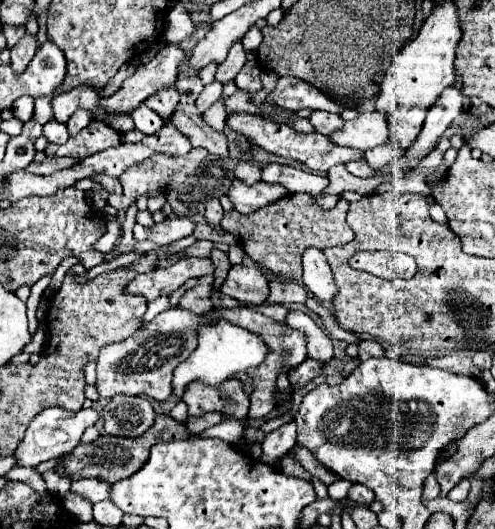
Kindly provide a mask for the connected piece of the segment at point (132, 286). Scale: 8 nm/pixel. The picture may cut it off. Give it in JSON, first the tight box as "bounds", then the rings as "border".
{"bounds":[126,257,214,301],"border":[[[188,257],[166,269],[154,269],[154,271],[134,277],[126,285],[126,293],[144,295],[148,301],[152,301],[160,295],[170,295],[172,291],[176,291],[180,285],[184,285],[192,277],[202,277],[210,273],[214,273],[214,265],[210,259]]]}

